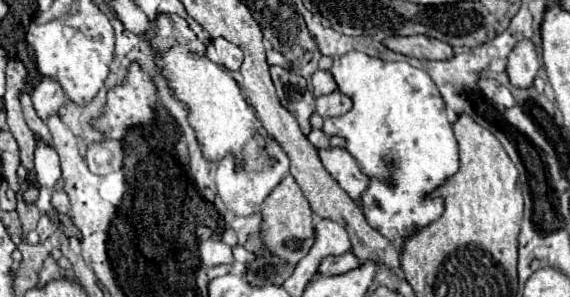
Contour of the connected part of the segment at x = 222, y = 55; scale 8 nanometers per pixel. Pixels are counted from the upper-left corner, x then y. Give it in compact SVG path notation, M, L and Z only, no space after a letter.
M222 37L214 39L212 43L214 43L214 47L216 47L218 63L220 63L220 65L224 65L224 67L226 67L226 69L230 69L230 71L238 71L238 69L240 69L240 65L242 65L242 59L244 59L242 49L240 49L238 45L234 45L234 43L230 43L230 41L226 41L226 39L222 39Z

